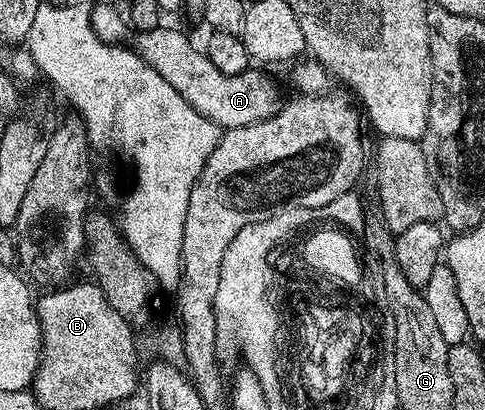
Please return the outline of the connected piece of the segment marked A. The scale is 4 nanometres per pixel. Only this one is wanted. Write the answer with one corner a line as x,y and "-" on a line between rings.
167,25
139,32
135,38
134,50
146,61
146,65
153,67
163,79
170,81
170,85
174,85
174,89
178,89
178,93
182,93
184,100
194,110
202,113
202,117
206,117
217,127
227,129
229,127
254,125
258,121
266,121
280,112
282,98
280,99
280,91
276,88
276,83
270,76
263,75
262,72
255,71
255,69
249,69
237,75
222,73
222,69
218,69
214,65
214,61
210,61
199,46
192,47
191,41
182,32
175,31
174,28
167,27

